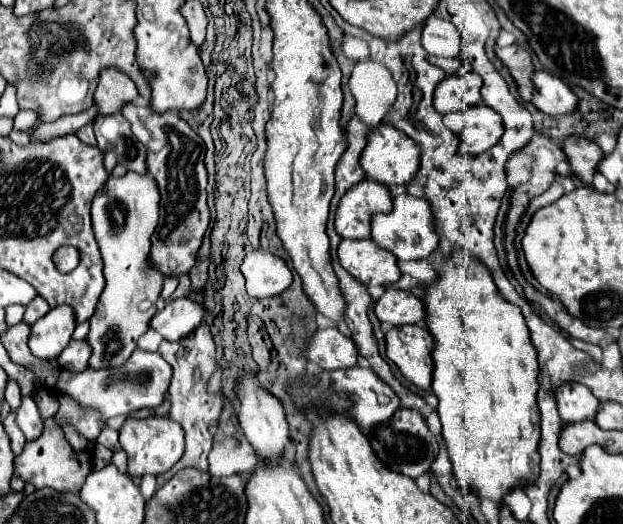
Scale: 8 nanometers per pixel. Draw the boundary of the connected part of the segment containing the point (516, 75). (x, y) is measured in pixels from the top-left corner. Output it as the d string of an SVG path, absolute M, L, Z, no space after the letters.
M518 44L512 46L496 46L494 48L496 56L502 60L502 64L508 68L510 76L514 78L516 86L518 86L518 94L522 96L524 102L530 102L532 98L532 82L530 82L530 74L534 72L532 60L530 60L530 52L520 48Z

